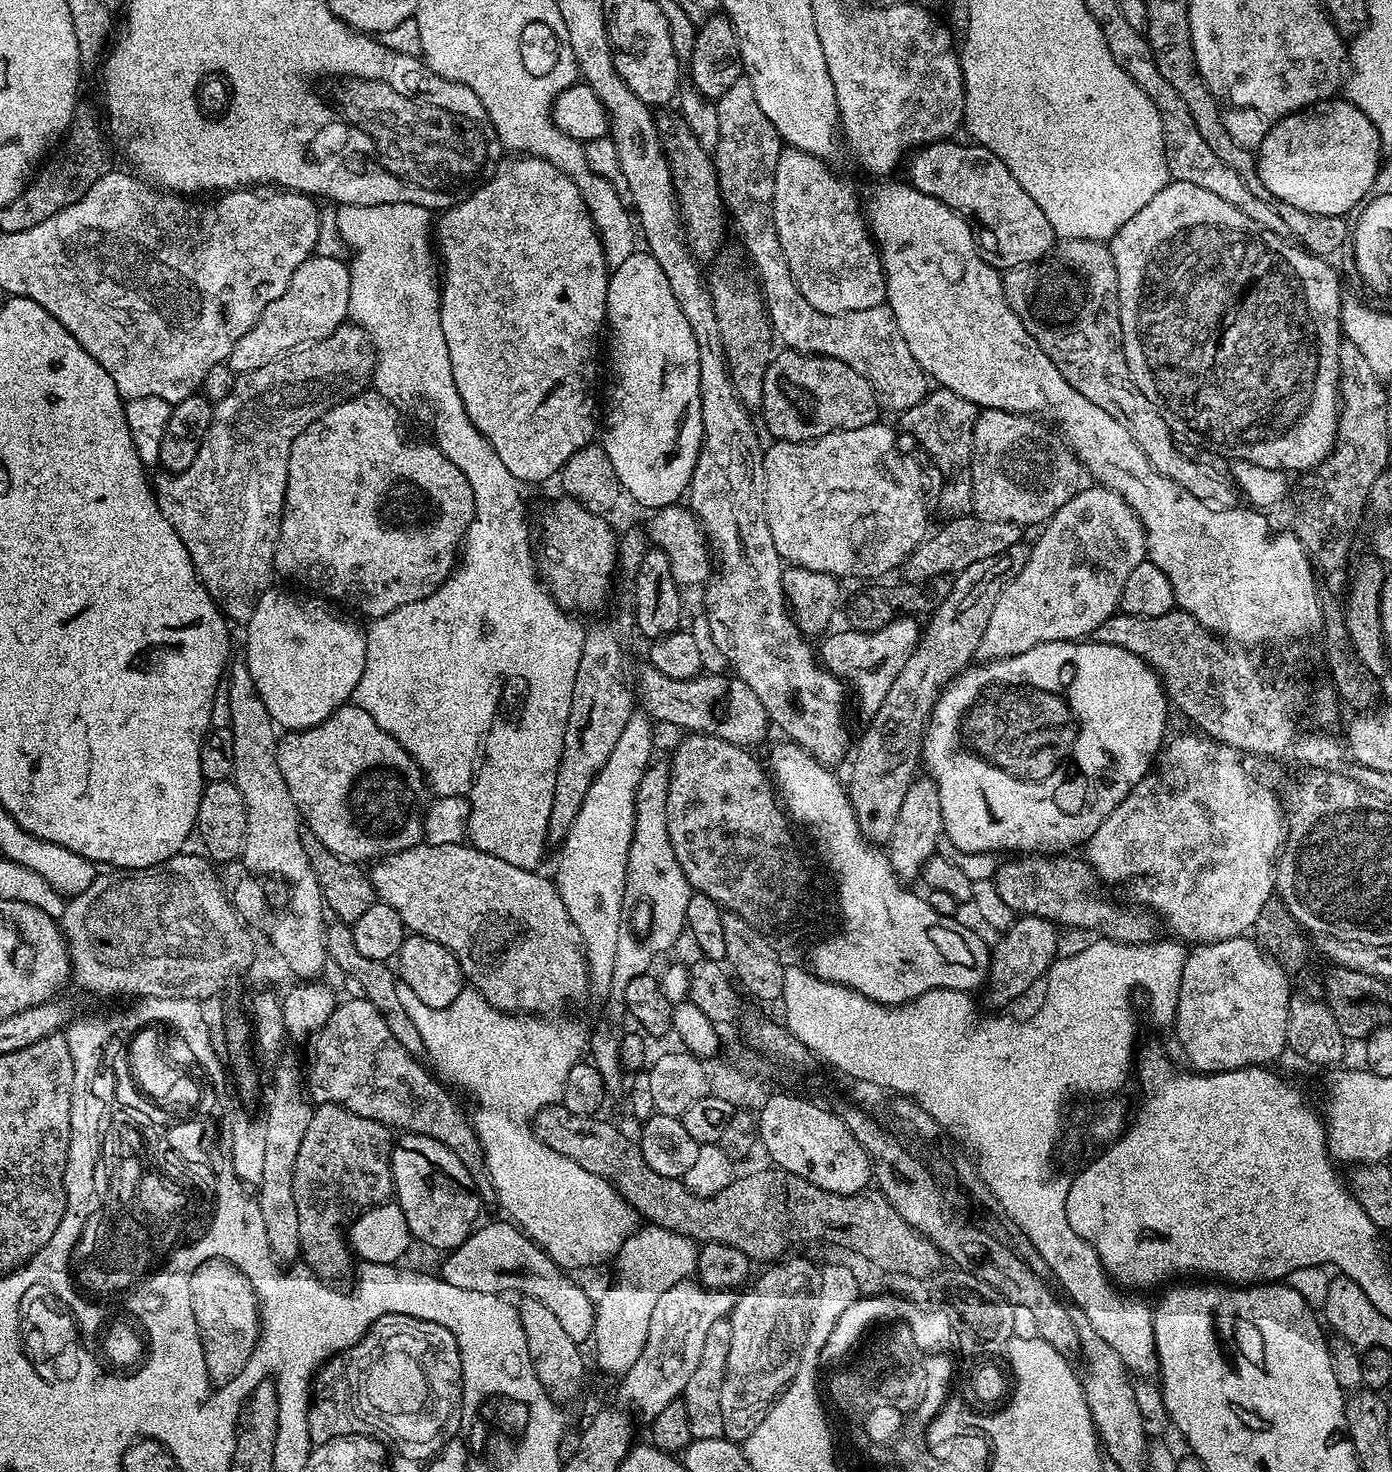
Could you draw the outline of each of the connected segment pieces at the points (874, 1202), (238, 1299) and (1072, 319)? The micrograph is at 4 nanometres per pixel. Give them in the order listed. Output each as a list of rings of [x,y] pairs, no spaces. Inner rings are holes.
[[[561,1103],[547,1104],[534,1117],[534,1131],[542,1143],[550,1146],[550,1150],[570,1158],[570,1162],[578,1162],[582,1170],[590,1170],[592,1174],[598,1174],[607,1180],[639,1217],[644,1219],[645,1216],[649,1225],[676,1232],[693,1242],[721,1241],[745,1252],[752,1262],[779,1261],[791,1244],[799,1245],[808,1236],[822,1235],[830,1240],[843,1241],[848,1247],[858,1248],[860,1252],[867,1253],[867,1256],[876,1257],[877,1263],[883,1264],[884,1268],[894,1268],[896,1271],[913,1275],[917,1280],[926,1279],[941,1271],[942,1253],[938,1246],[934,1246],[930,1238],[911,1228],[902,1218],[902,1214],[898,1214],[894,1206],[884,1204],[880,1196],[859,1197],[857,1192],[851,1196],[834,1194],[830,1190],[814,1186],[814,1182],[806,1178],[798,1178],[789,1172],[779,1170],[752,1172],[749,1176],[737,1175],[736,1179],[730,1182],[730,1186],[726,1186],[726,1190],[718,1190],[718,1194],[713,1196],[690,1194],[683,1179],[666,1178],[666,1174],[650,1170],[650,1166],[646,1166],[646,1158],[642,1158],[639,1143],[633,1137],[631,1140],[626,1133],[619,1132],[610,1121],[600,1119],[599,1115],[570,1114],[570,1110],[566,1110]]]
[[[215,1263],[199,1267],[198,1274],[191,1280],[194,1302],[194,1320],[202,1329],[204,1357],[208,1377],[214,1383],[229,1380],[232,1372],[244,1364],[244,1356],[250,1356],[261,1341],[262,1314],[254,1306],[254,1290],[244,1288],[243,1277],[227,1264]],[[216,1284],[228,1284],[221,1292],[212,1292]]]
[[[1060,240],[1043,260],[1005,271],[1002,279],[1012,312],[1026,326],[1050,362],[1058,366],[1062,378],[1066,378],[1082,398],[1090,398],[1094,406],[1102,406],[1110,418],[1122,422],[1154,470],[1178,482],[1182,490],[1213,508],[1237,507],[1238,492],[1233,481],[1218,474],[1213,467],[1194,460],[1188,452],[1180,452],[1181,445],[1174,439],[1162,414],[1154,402],[1138,390],[1130,374],[1122,338],[1118,274],[1114,270],[1112,249],[1107,243]]]

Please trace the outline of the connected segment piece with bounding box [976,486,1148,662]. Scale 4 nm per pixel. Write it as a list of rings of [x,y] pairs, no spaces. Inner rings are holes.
[[[1103,486],[1081,487],[1075,496],[1062,506],[1052,519],[1043,525],[1041,534],[1032,544],[1032,553],[1022,570],[998,594],[990,622],[986,622],[986,634],[978,642],[976,656],[981,661],[1001,660],[1014,654],[1022,654],[1039,644],[1067,640],[1080,642],[1091,637],[1092,631],[1106,618],[1115,616],[1122,598],[1122,586],[1130,578],[1130,570],[1146,558],[1148,538],[1142,522],[1117,492]]]

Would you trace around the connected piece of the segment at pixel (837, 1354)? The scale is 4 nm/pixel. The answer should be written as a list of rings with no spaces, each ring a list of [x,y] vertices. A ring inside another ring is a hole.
[[[881,1292],[859,1297],[840,1315],[840,1319],[820,1352],[821,1365],[827,1368],[827,1366],[842,1361],[859,1344],[868,1328],[880,1321],[884,1321],[884,1324],[903,1324],[915,1338],[915,1344],[924,1352],[939,1354],[942,1346],[948,1344],[948,1318],[944,1314],[934,1312],[934,1324],[932,1324],[932,1318],[928,1318],[920,1310],[916,1312],[916,1306],[894,1300],[887,1292]],[[916,1320],[918,1320],[918,1328],[916,1328]]]

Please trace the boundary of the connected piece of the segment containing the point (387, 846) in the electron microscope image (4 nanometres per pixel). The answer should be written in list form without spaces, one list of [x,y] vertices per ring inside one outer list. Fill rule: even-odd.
[[[354,702],[346,703],[338,710],[334,710],[334,714],[330,714],[330,718],[326,718],[326,722],[318,722],[318,726],[310,726],[301,732],[285,731],[277,739],[276,757],[278,758],[278,770],[282,770],[282,774],[286,778],[290,798],[294,798],[303,827],[318,834],[318,842],[322,842],[322,846],[326,846],[326,850],[330,850],[338,858],[363,865],[364,860],[368,860],[367,862],[382,860],[386,856],[393,856],[396,852],[413,848],[415,844],[421,843],[424,835],[424,817],[422,815],[422,805],[425,803],[424,788],[426,792],[424,773],[416,764],[416,759],[396,739],[390,734],[386,734],[386,730],[382,730],[382,726],[378,726],[378,722],[374,722],[374,718],[370,718],[370,714],[366,714],[366,710],[362,710]]]

